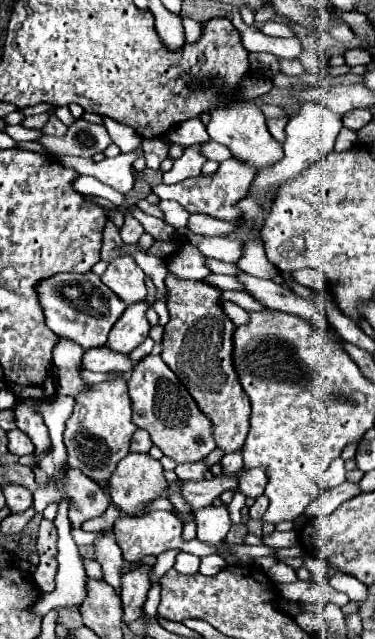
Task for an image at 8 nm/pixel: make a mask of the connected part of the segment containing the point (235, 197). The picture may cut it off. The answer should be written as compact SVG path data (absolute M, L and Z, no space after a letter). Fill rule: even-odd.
M230 157L226 161L220 163L218 171L214 175L198 175L198 177L190 177L186 181L174 183L174 185L164 185L160 183L158 187L154 187L152 191L160 197L160 199L174 199L178 201L182 207L186 207L186 211L190 213L206 213L224 221L232 221L236 223L236 219L240 217L240 211L234 207L240 199L246 197L248 187L252 183L256 175L256 169L244 161L238 161L236 157Z

